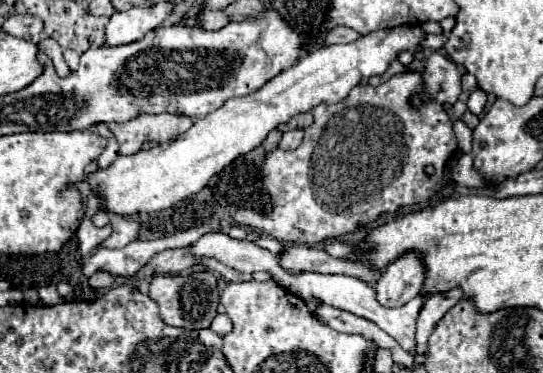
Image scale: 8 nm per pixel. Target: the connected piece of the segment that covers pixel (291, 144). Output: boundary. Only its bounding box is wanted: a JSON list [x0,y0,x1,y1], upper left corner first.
[279,129,303,151]

